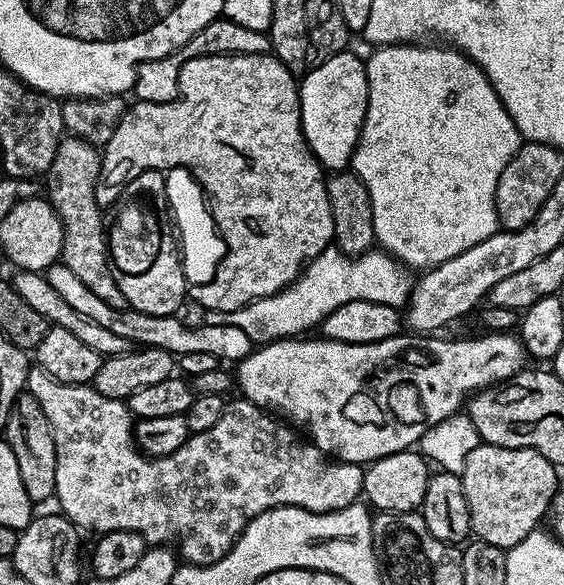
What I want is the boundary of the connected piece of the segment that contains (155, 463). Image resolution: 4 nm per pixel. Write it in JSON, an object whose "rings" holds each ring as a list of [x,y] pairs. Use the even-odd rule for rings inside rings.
{"rings":[[[40,369],[30,370],[27,391],[28,394],[35,397],[35,401],[39,401],[43,413],[47,413],[47,425],[51,425],[51,433],[55,437],[55,503],[61,506],[58,507],[60,514],[66,515],[78,529],[85,533],[88,531],[104,533],[127,529],[131,533],[139,533],[149,545],[173,545],[176,539],[181,539],[179,555],[185,563],[207,565],[219,561],[219,557],[223,557],[223,553],[227,553],[236,545],[245,526],[255,517],[259,517],[259,513],[267,513],[267,509],[298,507],[319,513],[338,511],[347,505],[358,502],[365,490],[365,467],[362,464],[343,463],[326,455],[308,438],[298,434],[292,426],[286,425],[280,418],[270,414],[266,408],[257,407],[244,397],[237,397],[234,403],[233,400],[226,402],[223,417],[219,417],[219,421],[215,421],[215,425],[211,425],[211,429],[198,435],[190,434],[189,439],[183,445],[179,445],[179,449],[175,449],[175,453],[152,456],[146,455],[137,446],[137,439],[133,436],[135,419],[129,410],[128,402],[103,397],[103,393],[99,393],[91,385],[55,381],[55,377],[51,377],[46,371]]]}

